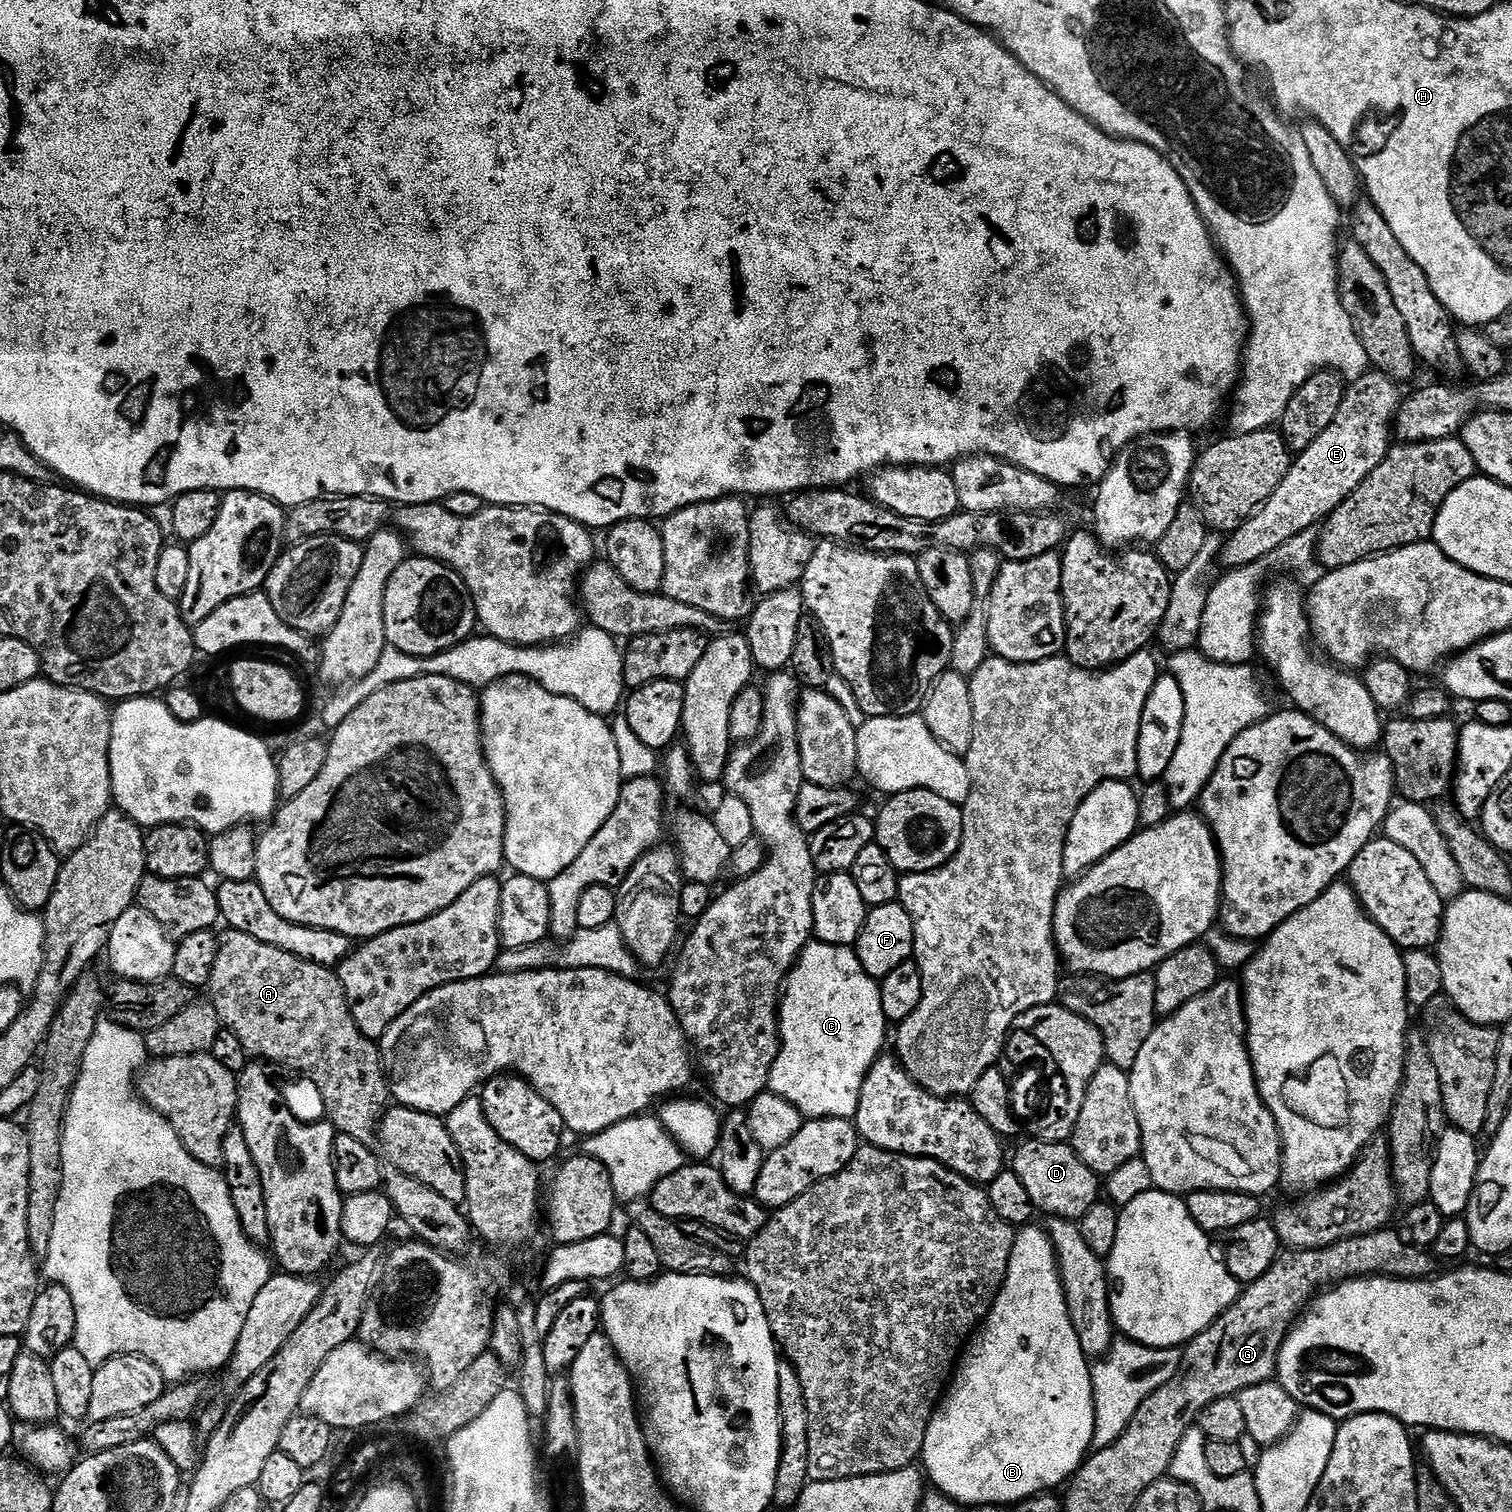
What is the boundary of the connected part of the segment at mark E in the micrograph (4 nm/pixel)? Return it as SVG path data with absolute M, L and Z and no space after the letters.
M1369 370L1357 380L1351 381L1345 387L1342 406L1338 406L1334 422L1330 422L1330 426L1326 426L1319 438L1310 442L1310 446L1306 446L1306 450L1293 459L1286 478L1282 478L1282 486L1278 486L1274 494L1270 494L1268 501L1252 517L1242 522L1237 532L1231 533L1223 541L1219 563L1225 564L1223 567L1229 570L1267 561L1268 555L1290 542L1290 538L1302 534L1302 530L1317 527L1327 520L1328 515L1338 506L1342 506L1342 502L1346 502L1346 498L1350 498L1350 494L1354 494L1354 490L1358 490L1362 482L1366 482L1369 474L1378 470L1380 463L1387 458L1389 448L1393 447L1393 424L1402 399L1400 388L1401 385L1397 381L1375 370Z

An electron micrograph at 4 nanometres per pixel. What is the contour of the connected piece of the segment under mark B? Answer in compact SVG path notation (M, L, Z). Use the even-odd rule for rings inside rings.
M1024 1226L1019 1229L1014 1238L1014 1250L1010 1250L1010 1262L1006 1270L1004 1284L992 1303L991 1310L977 1327L974 1335L965 1343L962 1355L958 1360L958 1367L947 1385L946 1391L936 1413L932 1415L930 1426L926 1430L924 1451L922 1453L922 1468L930 1481L931 1487L949 1496L961 1506L975 1506L977 1504L999 1504L1001 1506L1015 1506L1022 1500L1028 1500L1040 1492L1059 1489L1067 1485L1077 1470L1084 1465L1093 1451L1094 1438L1094 1394L1092 1393L1092 1369L1090 1358L1078 1343L1078 1334L1074 1334L1074 1326L1070 1322L1070 1310L1066 1306L1064 1287L1060 1277L1060 1263L1056 1260L1056 1248L1043 1227Z

